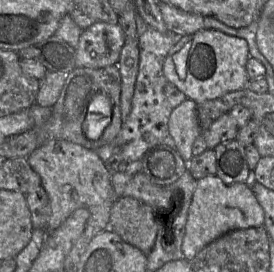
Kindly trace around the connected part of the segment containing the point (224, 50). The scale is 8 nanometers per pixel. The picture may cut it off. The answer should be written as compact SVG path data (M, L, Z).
M205 28L194 34L181 36L167 55L164 75L168 83L200 104L247 87L250 80L246 71L249 57L249 47L245 39Z

